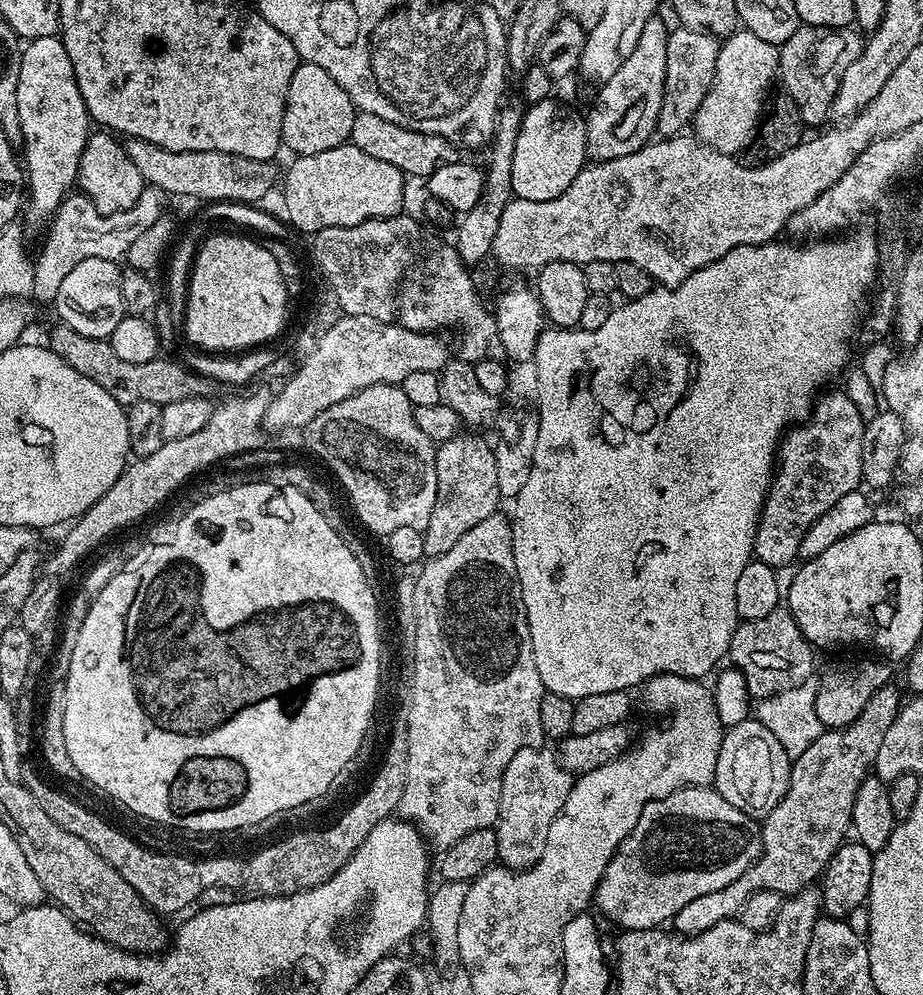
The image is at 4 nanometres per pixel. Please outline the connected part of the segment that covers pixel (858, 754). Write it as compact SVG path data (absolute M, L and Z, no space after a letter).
M891 682L879 689L867 702L865 709L858 714L856 720L844 728L827 729L818 738L814 738L814 742L810 742L810 746L806 746L806 750L802 750L800 756L793 759L790 786L782 802L778 802L778 806L774 806L774 810L770 810L770 814L763 817L759 858L741 876L734 878L730 886L722 890L714 890L714 894L702 894L702 898L694 898L694 902L682 906L674 921L675 931L679 935L693 936L702 930L710 930L710 926L718 922L733 919L746 902L746 898L750 898L750 894L755 892L770 890L779 892L781 897L787 898L795 892L803 892L805 888L815 885L821 879L825 866L847 837L844 835L849 835L858 788L873 771L875 758L878 756L878 750L881 749L882 738L885 737L886 730L889 730L890 724L895 721L902 707L900 692L895 686L896 684Z

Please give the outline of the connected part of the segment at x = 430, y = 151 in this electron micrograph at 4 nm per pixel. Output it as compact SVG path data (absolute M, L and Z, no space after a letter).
M357 111L354 118L350 142L358 150L370 154L370 158L382 158L382 162L398 166L400 172L408 178L412 176L427 178L442 166L462 160L461 149L444 136L398 126L398 122L386 122L386 118L378 118L378 114L366 114L362 111Z

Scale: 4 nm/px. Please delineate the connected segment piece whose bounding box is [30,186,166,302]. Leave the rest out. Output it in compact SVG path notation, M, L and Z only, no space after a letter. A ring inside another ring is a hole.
M145 186L141 192L141 197L128 209L116 213L100 213L88 196L83 194L65 196L51 217L50 223L52 225L48 228L48 237L45 238L40 253L37 256L35 253L30 292L32 291L40 300L55 301L58 286L62 286L62 278L66 278L66 274L70 274L70 270L74 270L74 266L78 266L78 262L82 262L86 258L119 261L121 258L127 257L130 246L134 246L136 239L141 234L146 234L146 230L150 230L150 226L154 226L154 222L158 222L161 216L165 215L164 200L166 201L166 194L160 188Z

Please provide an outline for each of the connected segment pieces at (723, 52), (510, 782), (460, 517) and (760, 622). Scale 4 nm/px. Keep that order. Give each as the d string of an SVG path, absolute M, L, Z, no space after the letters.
M736 30L723 37L718 50L714 82L706 98L702 98L702 106L698 106L696 115L692 118L691 127L696 128L695 139L727 156L736 156L751 144L753 147L762 113L766 108L764 95L767 94L768 87L772 84L772 76L774 80L779 67L779 47L765 42L757 35L747 30Z
M548 746L523 748L510 758L506 774L502 774L502 798L494 825L498 838L498 860L505 868L527 870L533 868L546 850L546 834L554 818L564 808L574 783L573 773L560 765L560 757Z
M461 434L444 440L436 450L438 494L430 522L424 527L424 554L431 558L439 552L450 550L466 530L474 530L478 522L490 518L502 504L498 490L498 473L494 466L494 448L476 436Z
M784 606L775 608L766 614L766 618L740 620L728 647L731 667L742 674L749 697L757 701L806 682L806 678L814 675L815 654L814 645L805 638L802 630L798 630L798 622L794 622L791 612Z

